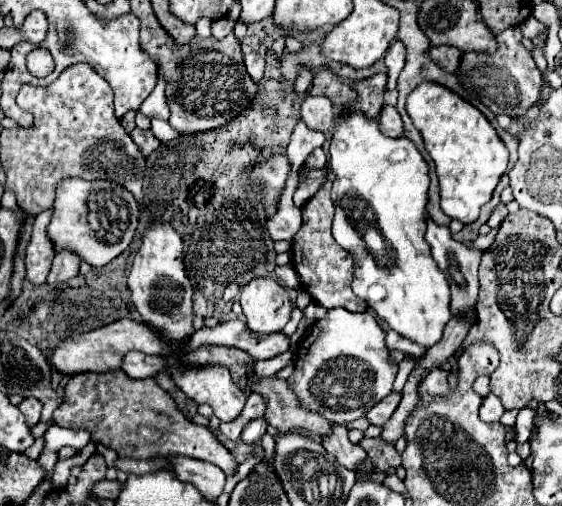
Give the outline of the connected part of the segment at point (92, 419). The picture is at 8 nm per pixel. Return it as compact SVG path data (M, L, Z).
M121 370L83 372L71 376L65 388L65 402L55 410L53 420L63 428L83 428L91 432L91 442L115 450L121 458L149 458L181 454L219 466L227 476L237 472L235 456L217 440L209 426L189 422L177 410L173 398L157 386L153 378L131 380Z

